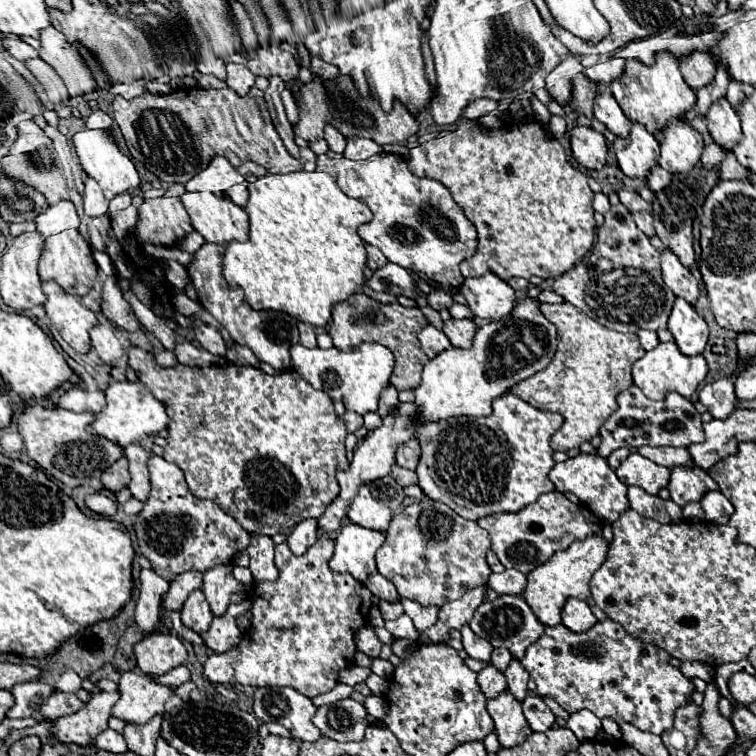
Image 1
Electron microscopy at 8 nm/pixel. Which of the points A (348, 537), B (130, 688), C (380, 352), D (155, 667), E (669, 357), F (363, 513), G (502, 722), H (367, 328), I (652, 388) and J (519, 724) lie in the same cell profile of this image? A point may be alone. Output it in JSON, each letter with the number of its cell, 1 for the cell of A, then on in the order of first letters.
{"A":1,"B":2,"C":3,"D":4,"E":5,"F":6,"G":7,"H":8,"I":5,"J":7}

